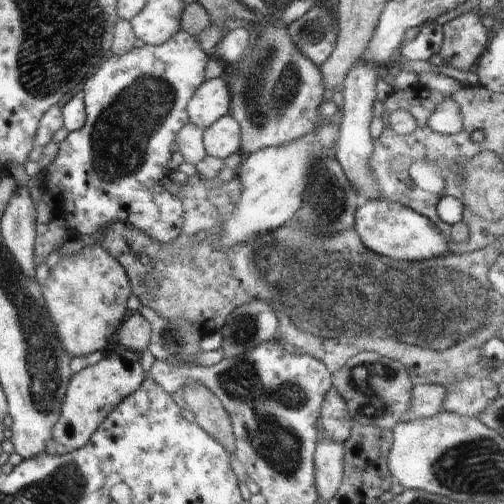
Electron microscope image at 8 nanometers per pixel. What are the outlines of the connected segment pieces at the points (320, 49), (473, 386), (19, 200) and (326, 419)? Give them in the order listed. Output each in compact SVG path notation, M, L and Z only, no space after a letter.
M319 2L293 22L287 32L304 56L320 68L334 51L338 22Z
M466 378L456 385L449 385L443 402L443 410L465 417L476 417L500 396L498 386L489 378Z
M18 184L7 208L1 214L1 232L4 243L22 273L29 278L36 278L34 248L37 208L29 196L28 186Z
M331 387L325 395L321 418L325 437L335 441L344 442L356 423L349 413L347 402L336 387Z

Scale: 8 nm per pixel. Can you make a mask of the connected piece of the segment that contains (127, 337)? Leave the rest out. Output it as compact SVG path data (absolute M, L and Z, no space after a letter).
M138 311L129 313L117 334L122 347L139 355L148 349L152 338L151 325Z

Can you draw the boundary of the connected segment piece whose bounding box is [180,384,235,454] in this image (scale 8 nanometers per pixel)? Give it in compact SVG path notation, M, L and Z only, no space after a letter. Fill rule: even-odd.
M190 384L181 388L186 408L194 413L195 423L229 454L235 450L235 437L228 414L220 400L203 385Z

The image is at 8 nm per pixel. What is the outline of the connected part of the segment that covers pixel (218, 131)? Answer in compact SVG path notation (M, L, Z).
M229 114L222 116L203 132L203 142L207 155L220 159L240 152L241 133L238 122Z

